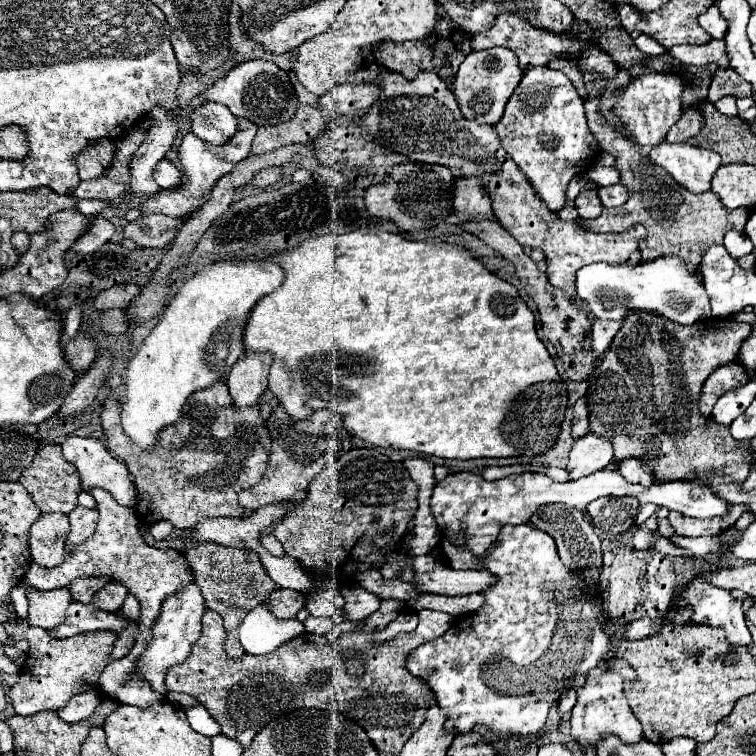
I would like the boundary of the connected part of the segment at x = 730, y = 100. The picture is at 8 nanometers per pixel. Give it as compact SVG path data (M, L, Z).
M724 96L724 98L718 100L714 106L716 106L716 110L718 110L720 114L726 114L726 116L738 114L738 110L736 110L736 98L734 98L734 96Z

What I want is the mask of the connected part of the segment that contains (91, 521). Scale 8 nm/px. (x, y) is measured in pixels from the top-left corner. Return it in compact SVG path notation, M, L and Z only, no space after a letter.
M78 506L76 510L72 510L72 514L68 514L70 518L70 534L66 538L66 550L74 552L74 546L82 544L84 540L92 538L94 530L96 530L96 522L98 522L98 510L96 508L84 508Z

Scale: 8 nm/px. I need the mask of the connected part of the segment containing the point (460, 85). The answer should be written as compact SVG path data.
M490 48L480 52L470 52L464 62L458 66L458 74L452 84L452 92L456 102L460 104L460 112L466 118L476 120L478 124L496 124L502 118L504 106L514 92L516 84L522 78L522 68L512 50L508 48Z

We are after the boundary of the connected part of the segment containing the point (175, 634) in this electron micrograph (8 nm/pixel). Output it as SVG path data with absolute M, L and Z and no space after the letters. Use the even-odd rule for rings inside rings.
M188 584L184 588L184 592L174 594L164 602L164 606L160 610L160 616L158 616L154 628L152 628L154 640L148 642L148 648L146 648L146 652L144 652L144 656L140 658L140 664L138 664L140 674L144 676L144 680L150 682L150 686L154 690L158 690L162 694L168 692L166 686L164 686L164 674L170 666L184 662L188 658L192 646L198 642L198 638L202 634L200 620L204 616L204 610L206 610L204 598L202 598L200 588L196 584Z

